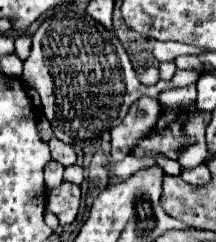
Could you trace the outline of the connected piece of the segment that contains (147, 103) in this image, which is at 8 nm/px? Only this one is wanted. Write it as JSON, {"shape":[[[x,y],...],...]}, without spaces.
{"shape":[[[140,98],[134,102],[124,120],[112,128],[112,160],[120,162],[126,154],[130,154],[136,146],[136,140],[142,140],[148,136],[148,132],[152,132],[160,112],[162,106],[154,98]]]}

